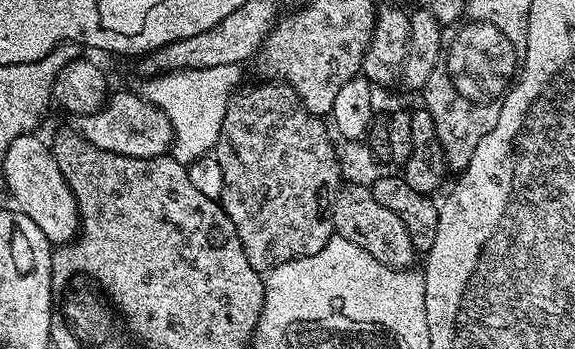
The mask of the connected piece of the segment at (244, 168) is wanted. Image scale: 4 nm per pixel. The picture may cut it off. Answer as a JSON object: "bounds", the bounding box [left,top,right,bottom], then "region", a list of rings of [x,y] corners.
{"bounds":[215,81,343,273],"region":[[[261,81],[258,84],[258,87],[249,87],[246,91],[238,90],[230,98],[223,117],[223,129],[217,138],[215,157],[219,161],[219,169],[223,169],[221,208],[227,217],[231,217],[235,233],[239,233],[247,261],[251,261],[255,270],[268,273],[292,259],[319,253],[319,249],[333,238],[331,204],[341,190],[343,180],[338,148],[325,128],[326,120],[305,108],[286,83]]]}

